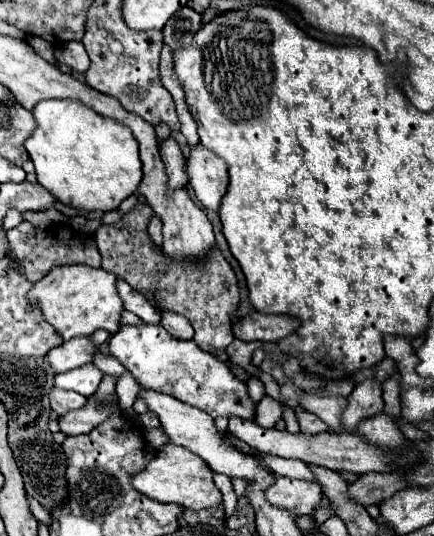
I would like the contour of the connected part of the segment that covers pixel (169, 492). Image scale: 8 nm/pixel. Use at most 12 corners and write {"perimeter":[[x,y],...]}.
{"perimeter":[[166,443],[132,487],[192,511],[218,507],[208,463]]}

